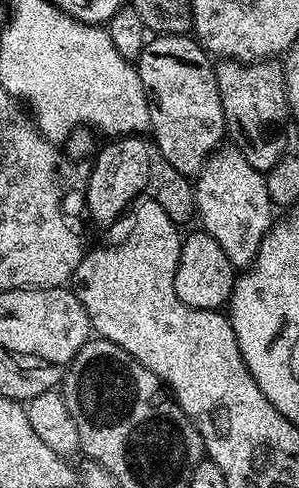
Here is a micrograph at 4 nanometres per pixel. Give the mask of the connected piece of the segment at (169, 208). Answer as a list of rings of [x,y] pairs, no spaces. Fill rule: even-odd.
[[[120,136],[96,158],[88,178],[88,210],[100,222],[112,222],[137,198],[153,198],[170,220],[184,224],[197,217],[196,191],[189,175],[178,172],[148,136]]]

